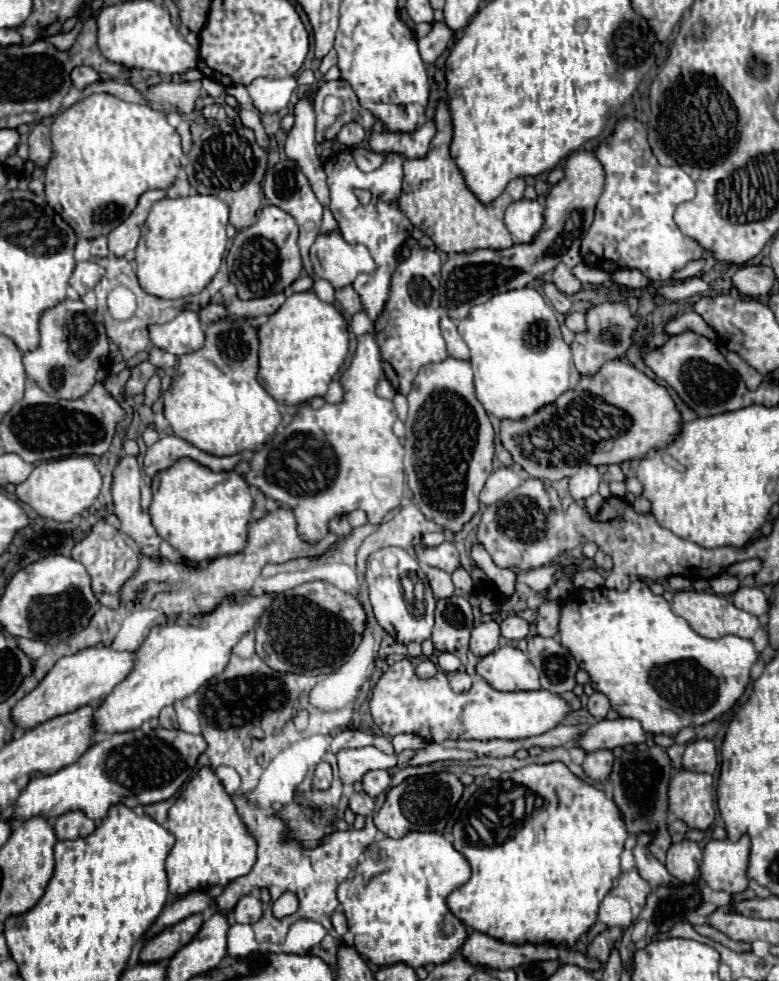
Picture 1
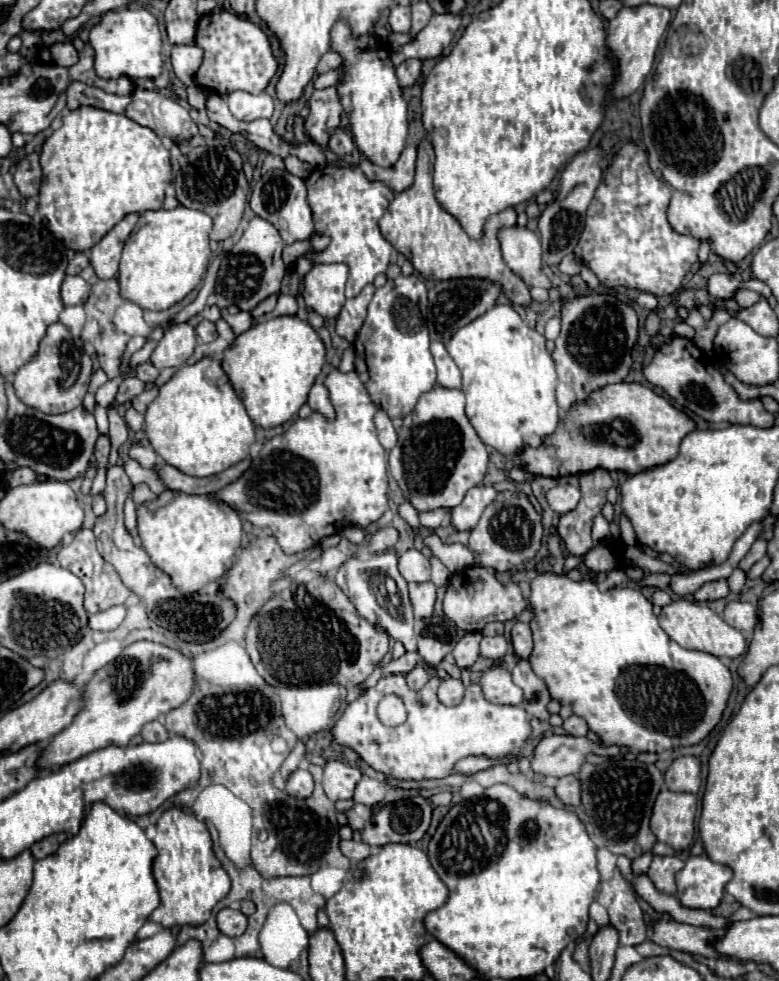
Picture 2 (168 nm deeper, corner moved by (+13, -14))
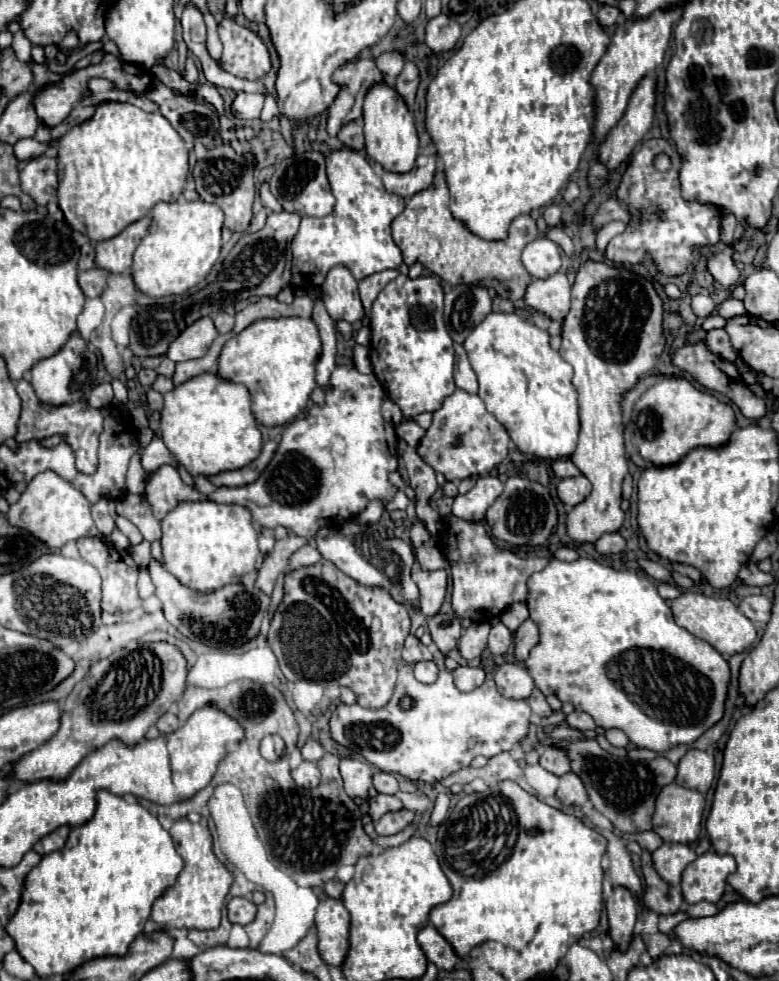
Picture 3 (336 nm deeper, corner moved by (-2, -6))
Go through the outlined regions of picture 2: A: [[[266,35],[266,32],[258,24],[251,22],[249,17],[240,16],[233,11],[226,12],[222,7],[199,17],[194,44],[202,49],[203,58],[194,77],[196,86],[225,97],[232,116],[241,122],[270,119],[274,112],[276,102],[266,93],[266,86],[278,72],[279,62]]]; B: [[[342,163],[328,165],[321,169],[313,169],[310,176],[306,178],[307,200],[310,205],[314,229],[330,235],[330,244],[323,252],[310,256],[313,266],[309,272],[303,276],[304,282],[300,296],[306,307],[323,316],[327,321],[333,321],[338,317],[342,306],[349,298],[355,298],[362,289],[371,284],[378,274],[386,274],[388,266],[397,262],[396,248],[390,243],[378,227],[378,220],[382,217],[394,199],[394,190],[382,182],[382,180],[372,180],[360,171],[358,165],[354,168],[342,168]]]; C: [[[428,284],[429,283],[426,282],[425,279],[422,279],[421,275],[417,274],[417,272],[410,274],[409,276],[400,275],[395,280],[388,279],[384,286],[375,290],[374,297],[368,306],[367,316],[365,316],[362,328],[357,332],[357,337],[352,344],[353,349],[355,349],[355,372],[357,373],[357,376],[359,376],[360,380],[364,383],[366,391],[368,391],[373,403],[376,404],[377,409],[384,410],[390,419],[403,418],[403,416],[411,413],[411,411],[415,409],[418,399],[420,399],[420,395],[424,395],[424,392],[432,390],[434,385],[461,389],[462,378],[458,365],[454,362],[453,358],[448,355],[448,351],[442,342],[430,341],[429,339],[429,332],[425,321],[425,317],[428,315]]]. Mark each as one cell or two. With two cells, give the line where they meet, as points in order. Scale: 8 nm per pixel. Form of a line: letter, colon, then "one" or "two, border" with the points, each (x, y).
A: two, border (265, 91), (250, 93), (238, 89), (224, 96)
B: two, border (313, 263), (343, 262), (348, 267), (348, 276), (344, 286), (344, 295), (347, 298)
C: two, border (431, 341), (429, 349), (435, 365), (437, 384)

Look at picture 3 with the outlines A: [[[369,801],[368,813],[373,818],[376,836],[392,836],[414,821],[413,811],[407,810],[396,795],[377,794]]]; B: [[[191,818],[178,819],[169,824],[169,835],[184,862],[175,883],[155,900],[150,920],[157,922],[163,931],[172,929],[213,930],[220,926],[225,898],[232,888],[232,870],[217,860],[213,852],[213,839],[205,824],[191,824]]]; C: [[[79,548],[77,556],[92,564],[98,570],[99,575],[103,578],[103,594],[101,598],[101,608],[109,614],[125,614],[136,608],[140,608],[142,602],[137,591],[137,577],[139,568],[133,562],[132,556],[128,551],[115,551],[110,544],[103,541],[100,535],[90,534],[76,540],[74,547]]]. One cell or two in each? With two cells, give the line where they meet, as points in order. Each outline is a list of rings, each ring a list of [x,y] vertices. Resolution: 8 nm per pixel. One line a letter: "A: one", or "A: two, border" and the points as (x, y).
A: two, border (403, 807), (396, 811), (388, 811), (374, 821)
B: one
C: one

